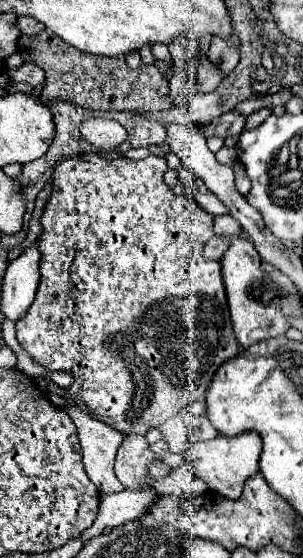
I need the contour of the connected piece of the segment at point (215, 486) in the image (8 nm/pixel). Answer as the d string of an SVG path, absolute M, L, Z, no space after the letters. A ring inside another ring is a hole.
M246 431L242 435L236 435L234 439L216 435L210 441L194 443L188 453L188 459L192 461L196 475L208 485L210 491L214 491L218 495L226 495L230 499L238 499L242 495L244 481L258 473L258 457L262 453L262 439L258 441L258 437L260 435L254 431ZM258 443L260 443L260 447L258 447Z

